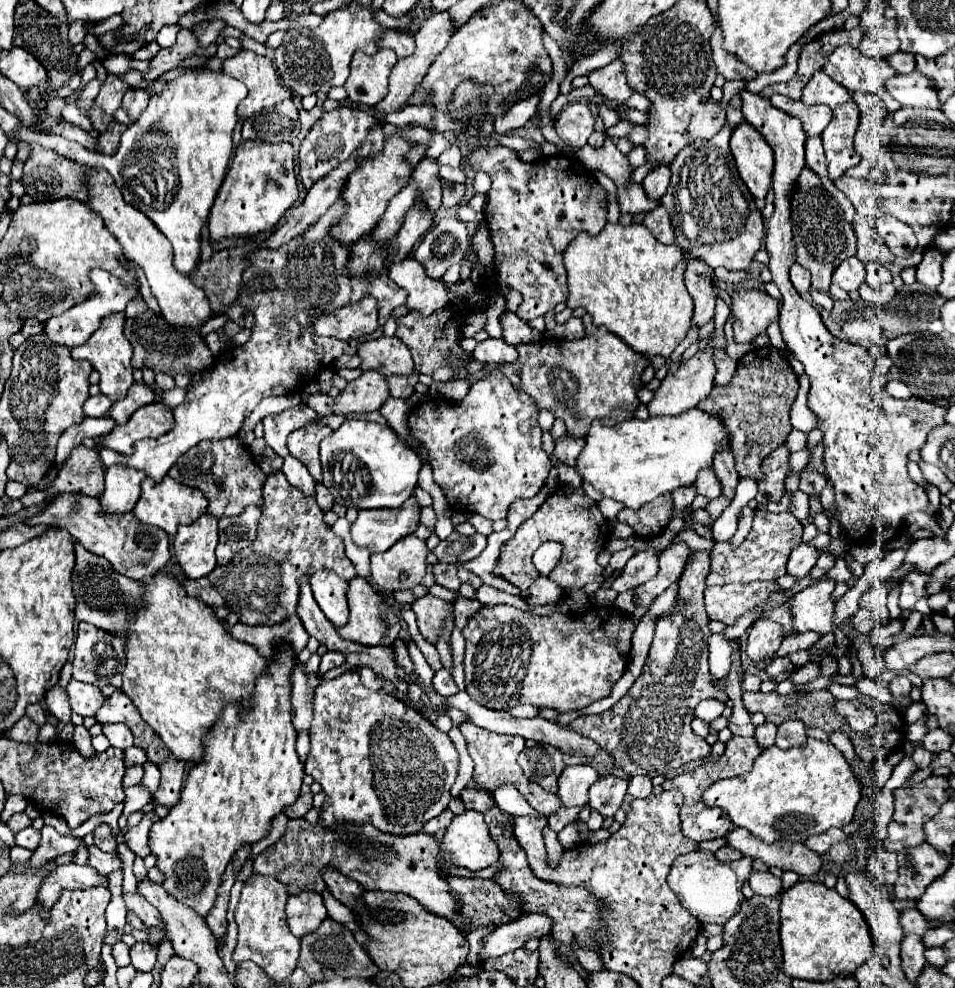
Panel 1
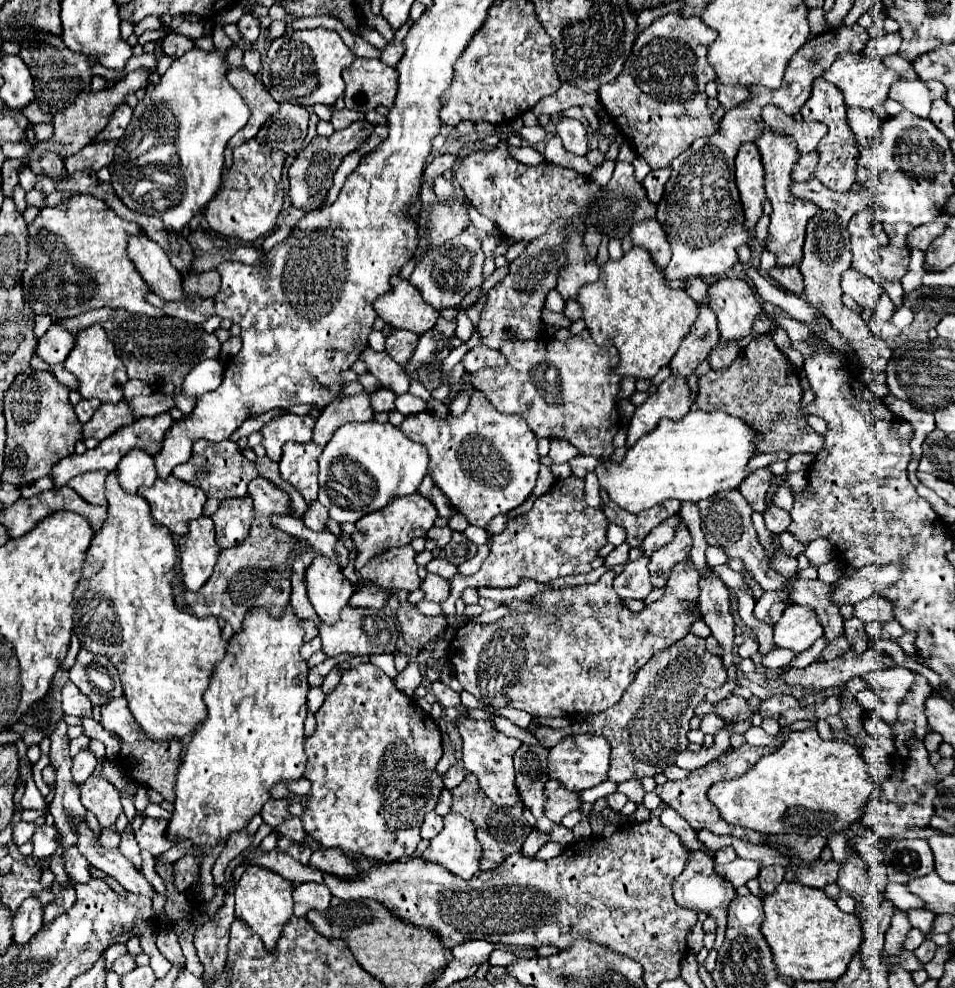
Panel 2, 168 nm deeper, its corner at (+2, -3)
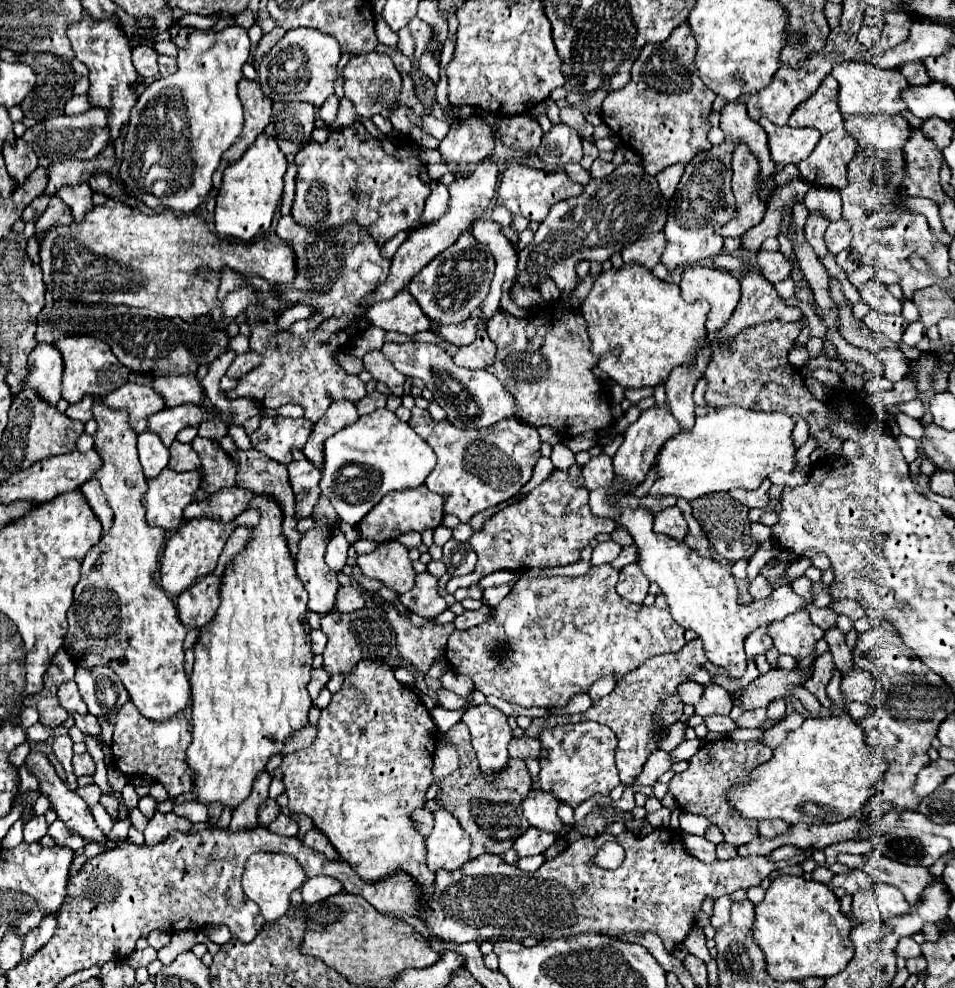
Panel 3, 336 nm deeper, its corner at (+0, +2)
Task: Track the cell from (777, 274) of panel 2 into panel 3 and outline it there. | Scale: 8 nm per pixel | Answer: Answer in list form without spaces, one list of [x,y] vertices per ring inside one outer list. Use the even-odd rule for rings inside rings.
[[[759,252],[757,264],[769,282],[783,282],[791,276],[791,262],[781,252]]]

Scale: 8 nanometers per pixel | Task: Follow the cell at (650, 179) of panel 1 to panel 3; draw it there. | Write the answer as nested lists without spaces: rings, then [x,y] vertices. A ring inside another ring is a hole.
[[[671,164],[669,168],[661,170],[655,178],[659,182],[659,190],[663,192],[665,198],[671,198],[675,194],[675,188],[677,188],[677,182],[683,174],[683,164]]]

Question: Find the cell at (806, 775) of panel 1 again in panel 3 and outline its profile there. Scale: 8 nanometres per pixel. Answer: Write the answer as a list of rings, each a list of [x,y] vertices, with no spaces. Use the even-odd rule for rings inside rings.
[[[849,714],[807,718],[803,726],[789,732],[787,740],[773,750],[773,758],[751,770],[745,784],[737,784],[727,792],[729,804],[749,820],[785,820],[787,824],[833,824],[859,814],[859,808],[879,790],[887,762],[865,742],[863,730]]]

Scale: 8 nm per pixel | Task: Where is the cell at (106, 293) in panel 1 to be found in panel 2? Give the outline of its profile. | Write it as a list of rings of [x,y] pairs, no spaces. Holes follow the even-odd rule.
[[[51,325],[51,329],[39,339],[35,355],[49,365],[57,365],[57,363],[63,363],[67,359],[73,345],[75,345],[73,333],[65,331],[59,325]]]

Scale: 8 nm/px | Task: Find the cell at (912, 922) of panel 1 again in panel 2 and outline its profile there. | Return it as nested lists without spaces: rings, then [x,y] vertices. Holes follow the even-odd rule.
[[[911,929],[907,933],[907,939],[905,939],[905,949],[907,951],[915,951],[921,943],[923,943],[923,933],[919,929]]]

